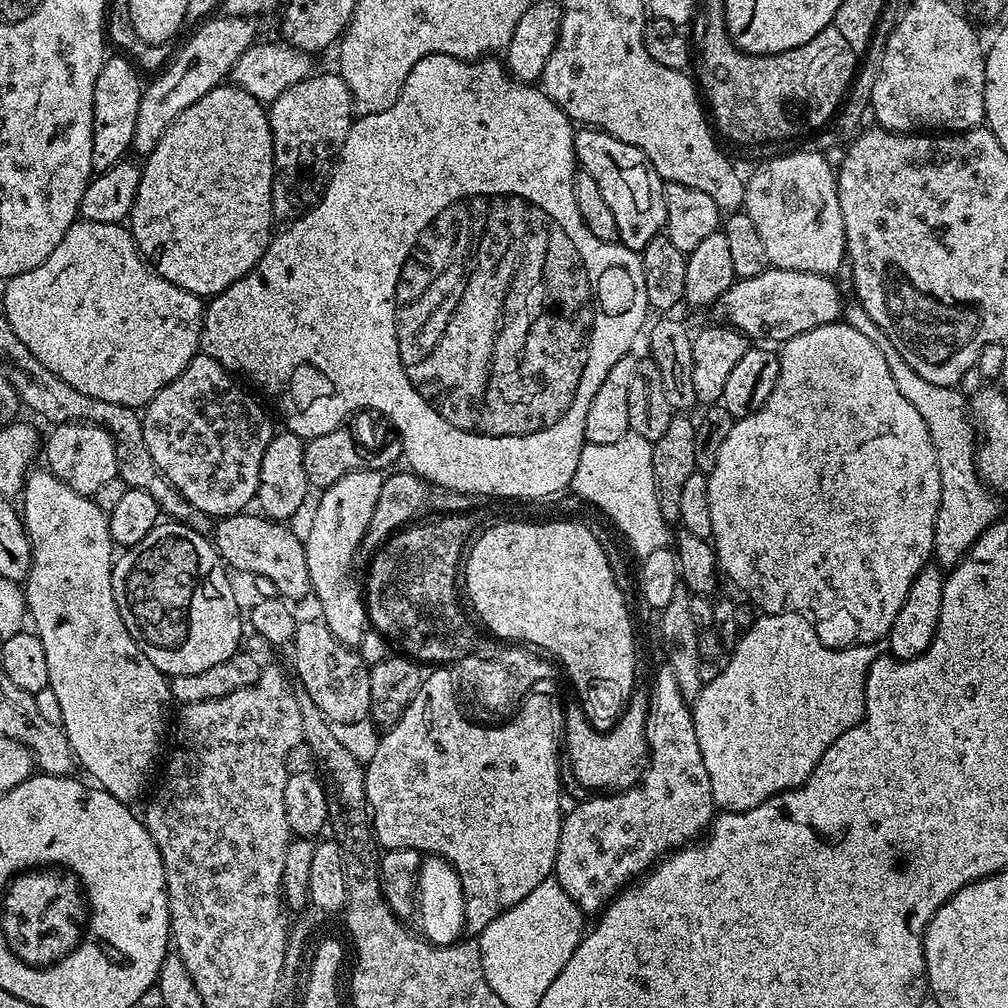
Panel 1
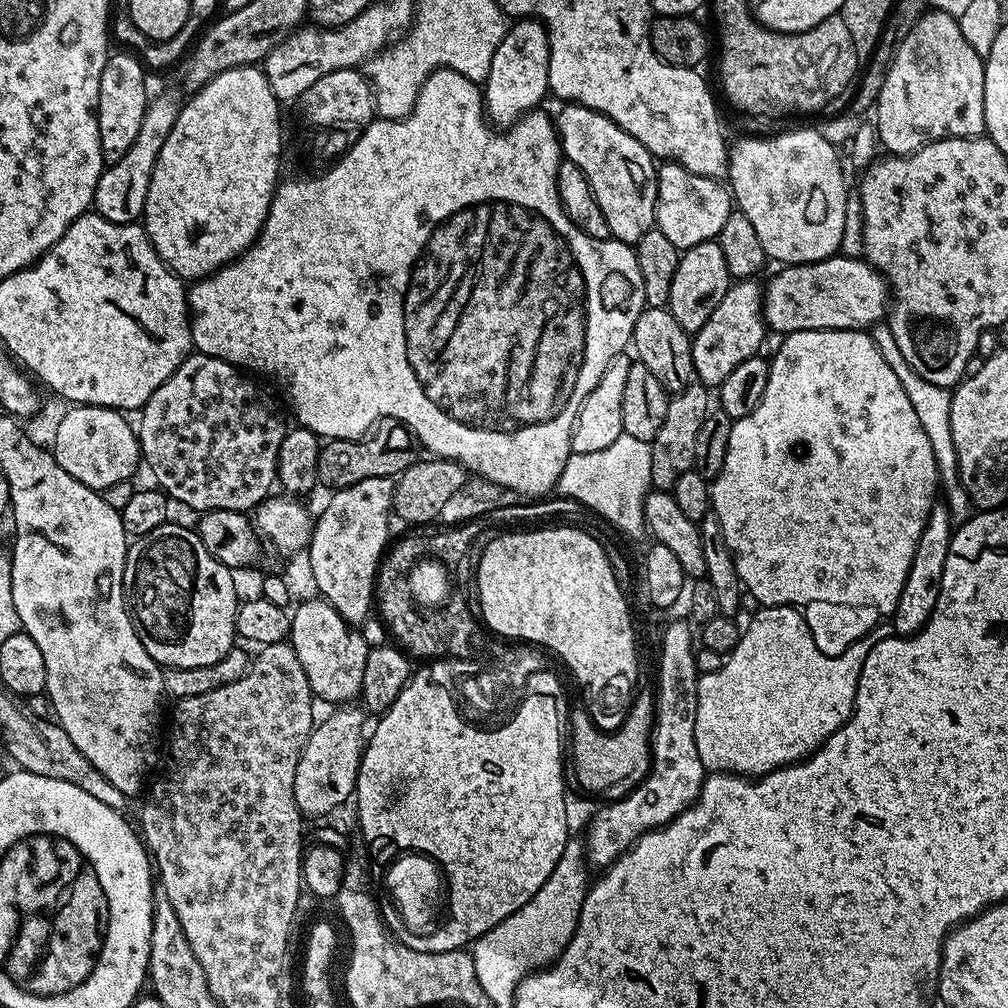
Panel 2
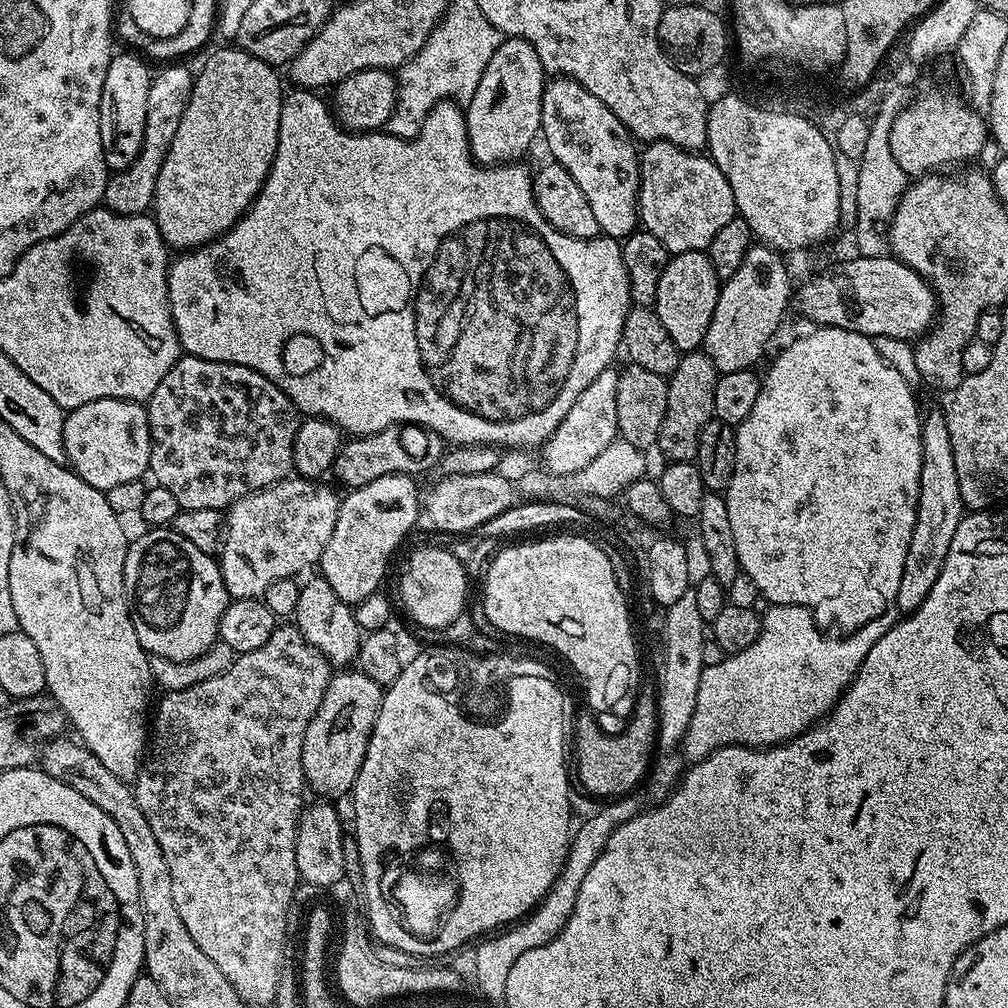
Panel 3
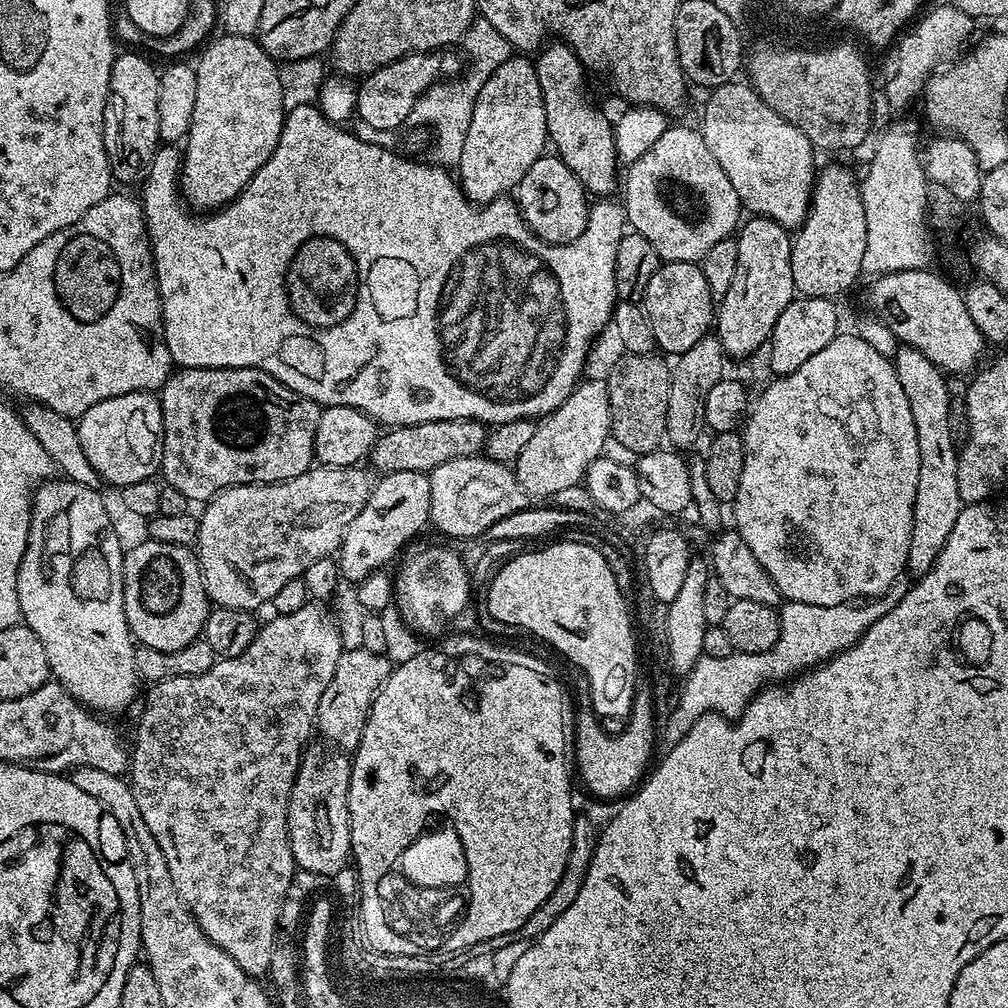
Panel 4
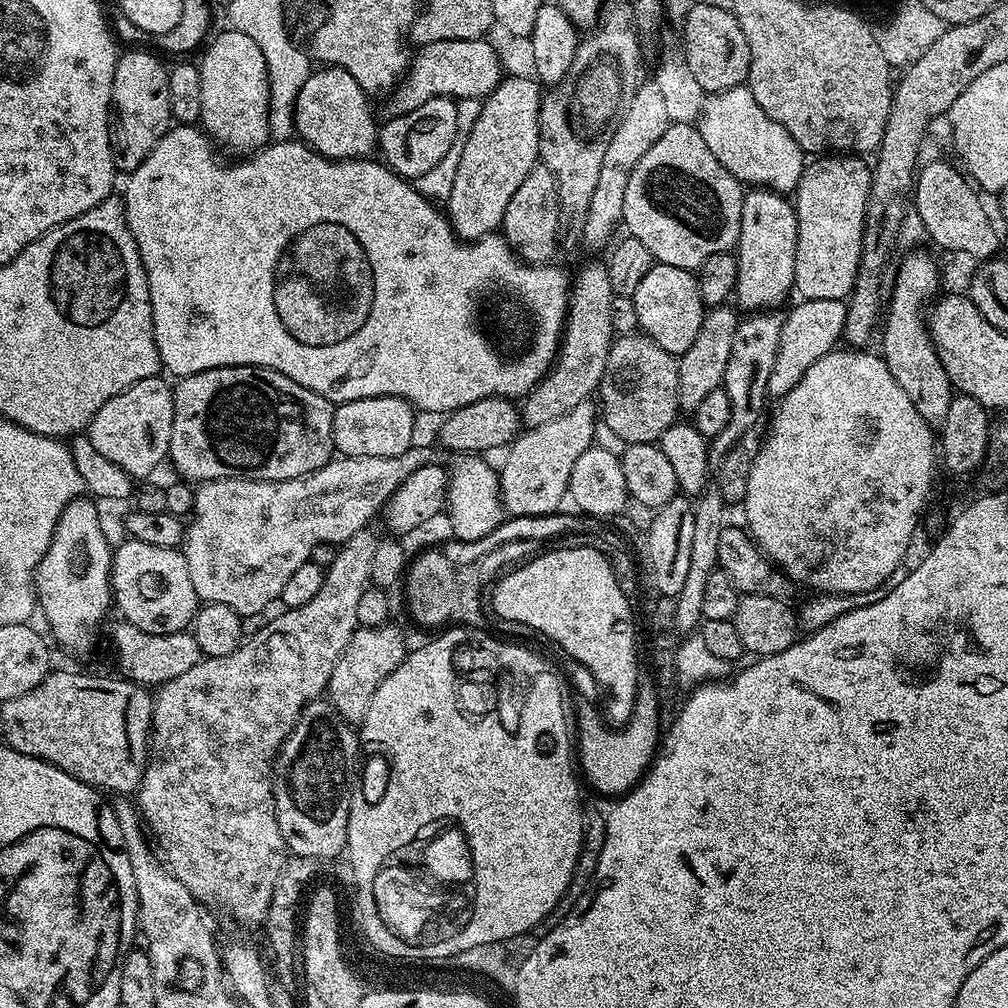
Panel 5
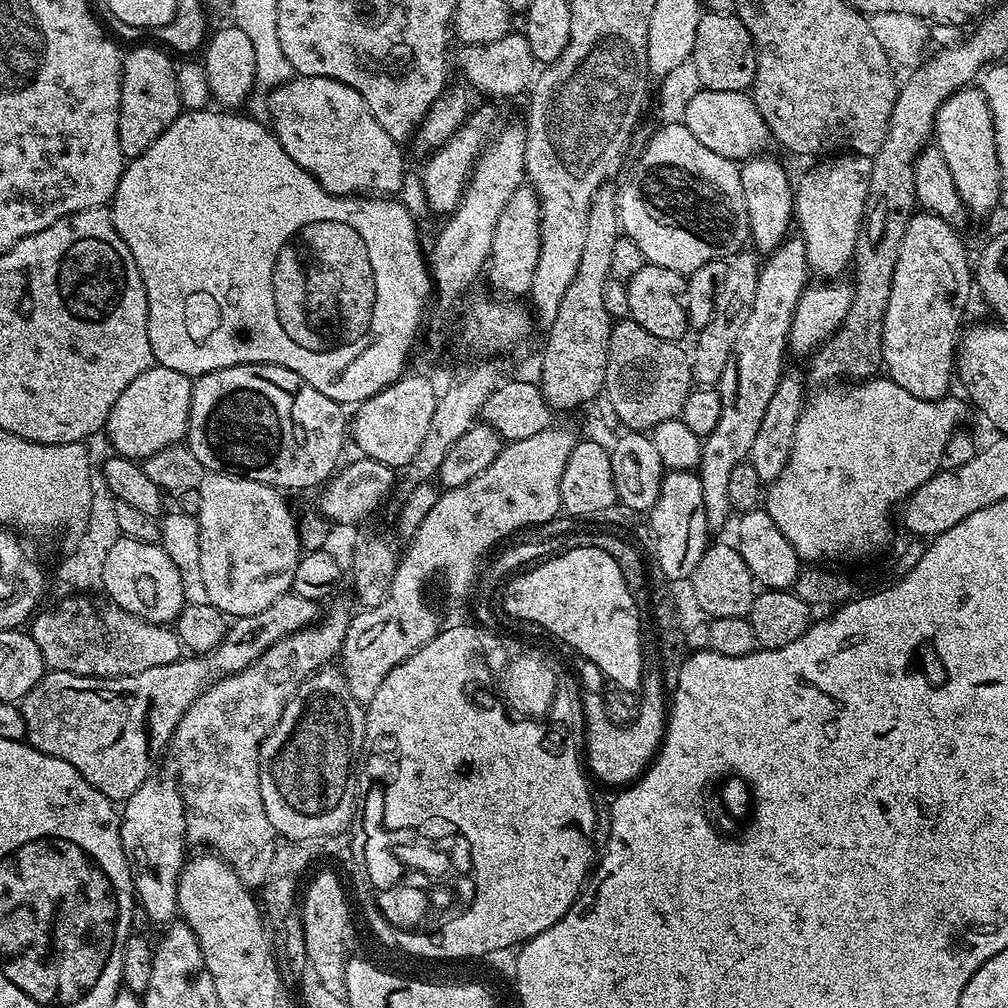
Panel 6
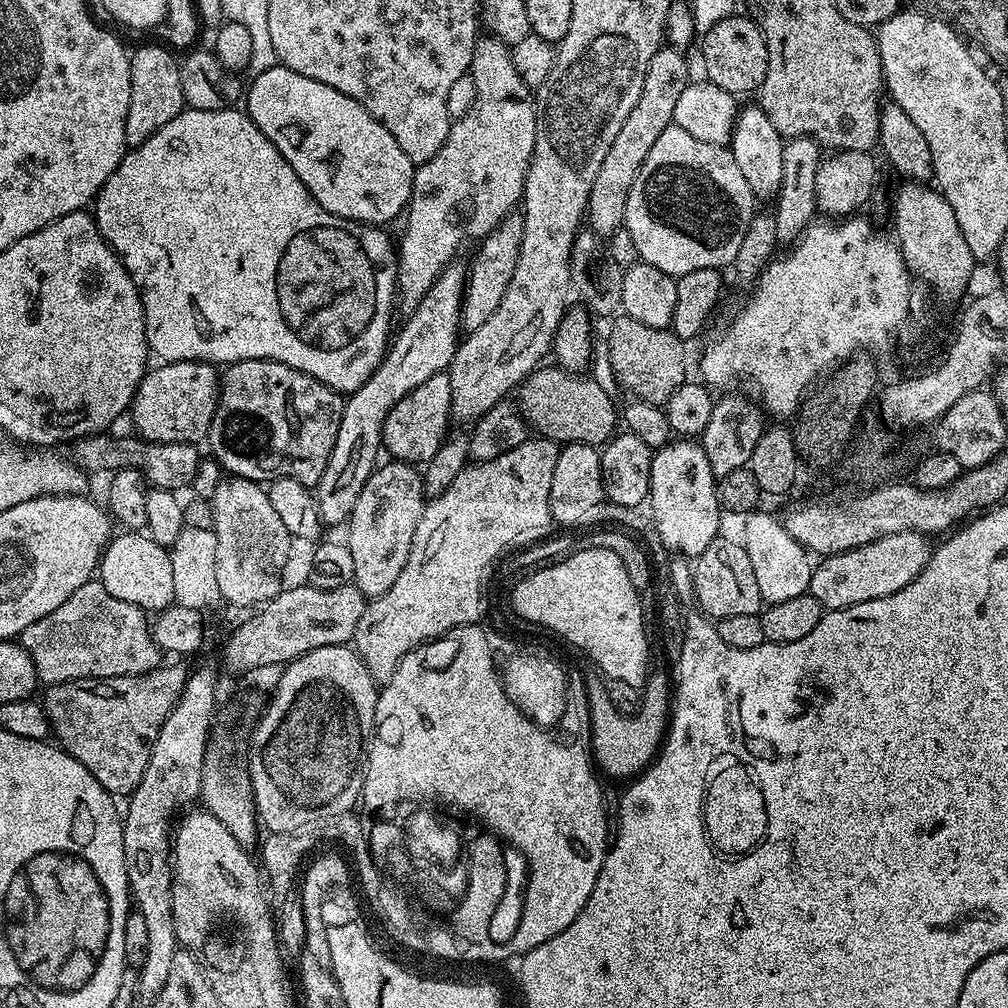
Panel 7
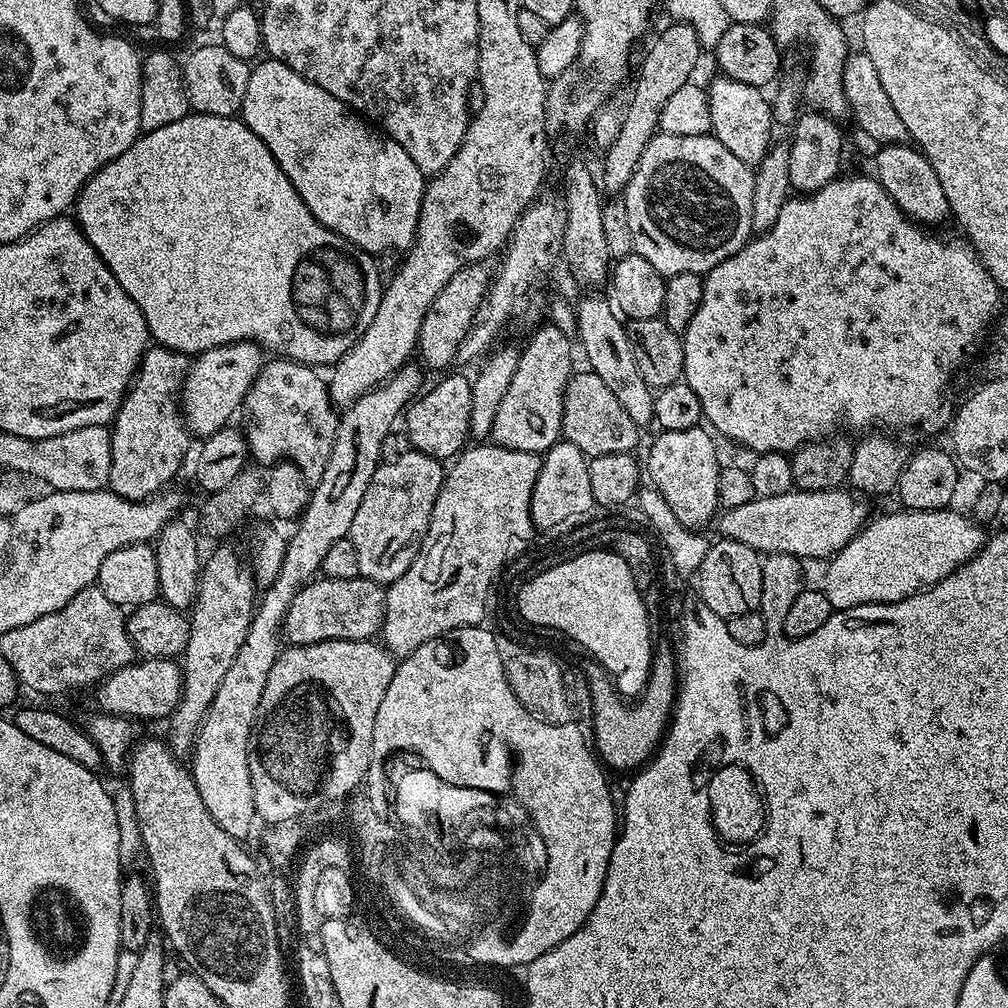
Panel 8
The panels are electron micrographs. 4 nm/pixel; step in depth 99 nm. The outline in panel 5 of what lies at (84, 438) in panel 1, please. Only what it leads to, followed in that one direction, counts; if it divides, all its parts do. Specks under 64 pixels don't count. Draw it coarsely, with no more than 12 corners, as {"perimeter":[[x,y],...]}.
{"perimeter":[[157,374],[88,423],[98,454],[133,478],[168,455],[173,385]]}

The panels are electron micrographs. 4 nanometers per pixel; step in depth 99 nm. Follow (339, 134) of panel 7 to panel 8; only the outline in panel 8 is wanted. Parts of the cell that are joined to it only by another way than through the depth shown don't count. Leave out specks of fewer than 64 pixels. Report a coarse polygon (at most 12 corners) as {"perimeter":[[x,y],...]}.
{"perimeter":[[261,59],[242,119],[310,214],[411,248],[426,174],[349,105]]}

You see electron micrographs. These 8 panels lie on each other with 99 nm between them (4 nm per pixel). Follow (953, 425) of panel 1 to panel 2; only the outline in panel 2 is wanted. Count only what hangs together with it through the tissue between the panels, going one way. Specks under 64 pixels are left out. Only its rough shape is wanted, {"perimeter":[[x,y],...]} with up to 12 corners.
{"perimeter":[[891,332],[871,337],[930,438],[949,516],[967,520],[956,473],[951,391],[926,382],[902,358]]}

